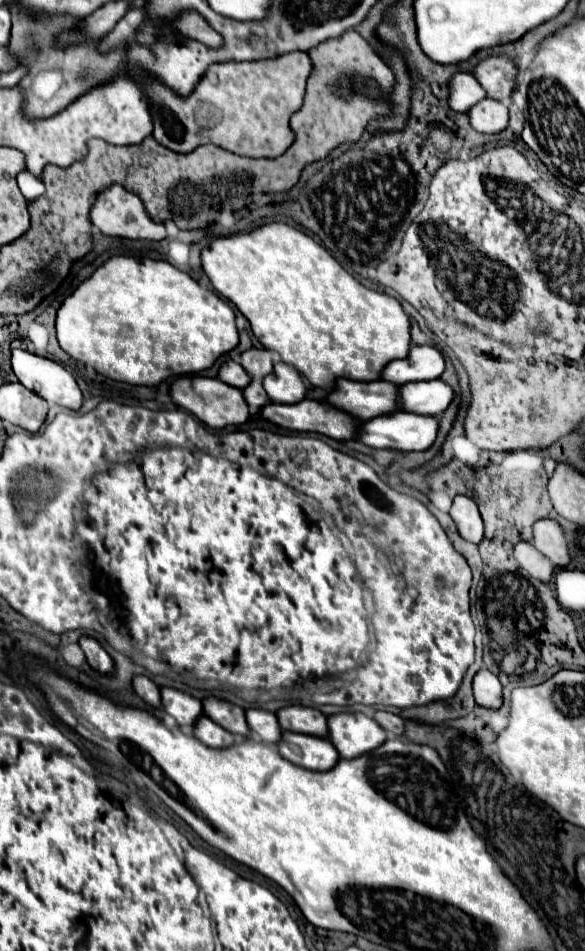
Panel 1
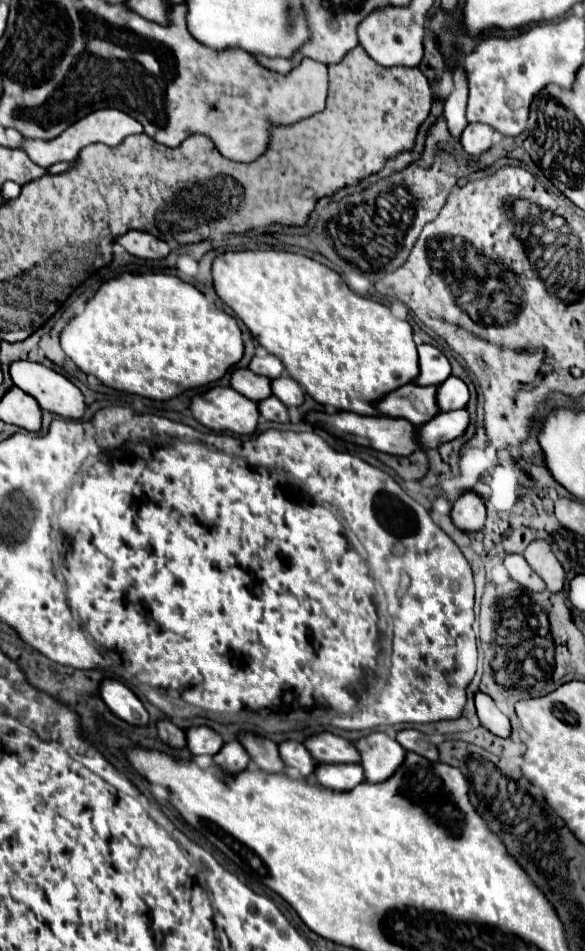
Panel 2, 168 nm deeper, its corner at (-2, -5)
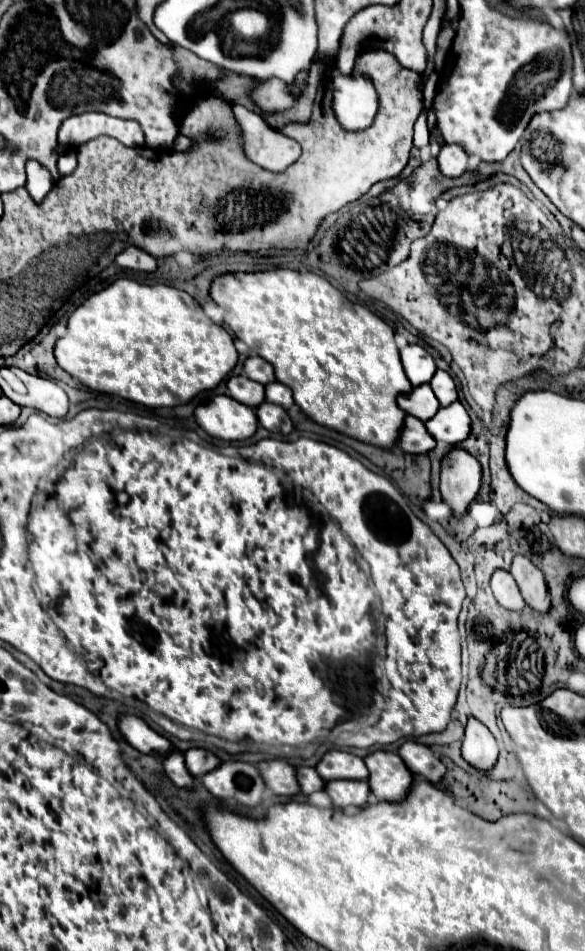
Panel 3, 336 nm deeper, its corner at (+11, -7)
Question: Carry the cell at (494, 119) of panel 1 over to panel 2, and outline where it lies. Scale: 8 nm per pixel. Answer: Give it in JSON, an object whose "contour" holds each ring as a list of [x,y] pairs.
{"contour":[[[468,125],[466,129],[464,129],[464,133],[462,133],[462,137],[460,137],[460,145],[462,145],[462,149],[468,153],[468,155],[472,155],[472,157],[478,157],[478,155],[482,155],[484,151],[488,151],[490,149],[490,145],[492,145],[492,135],[494,135],[494,131],[492,131],[492,127],[488,127],[488,125]]]}

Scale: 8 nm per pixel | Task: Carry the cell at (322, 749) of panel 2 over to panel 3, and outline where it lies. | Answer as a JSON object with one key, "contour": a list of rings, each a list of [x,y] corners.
{"contour":[[[327,751],[317,763],[317,773],[321,779],[367,779],[367,767],[361,757],[347,751]]]}

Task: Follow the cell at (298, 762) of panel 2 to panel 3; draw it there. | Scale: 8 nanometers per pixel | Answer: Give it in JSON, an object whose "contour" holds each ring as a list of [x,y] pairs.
{"contour":[[[297,767],[297,781],[305,795],[323,789],[323,779],[319,779],[319,775],[313,767]]]}

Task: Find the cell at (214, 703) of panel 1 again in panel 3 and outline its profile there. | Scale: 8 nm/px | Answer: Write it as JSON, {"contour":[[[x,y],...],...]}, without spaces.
{"contour":[[[271,759],[271,761],[259,761],[257,769],[261,771],[261,777],[265,785],[275,795],[293,795],[299,791],[299,783],[295,779],[295,769],[287,765],[283,759]]]}

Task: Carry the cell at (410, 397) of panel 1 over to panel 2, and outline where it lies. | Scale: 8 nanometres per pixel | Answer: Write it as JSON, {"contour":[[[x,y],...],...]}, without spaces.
{"contour":[[[450,375],[440,387],[438,387],[438,405],[442,411],[454,411],[464,409],[470,399],[468,387],[462,379]]]}

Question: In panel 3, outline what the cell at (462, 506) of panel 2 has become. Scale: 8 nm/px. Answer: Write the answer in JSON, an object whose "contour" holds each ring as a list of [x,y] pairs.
{"contour":[[[451,449],[441,461],[441,485],[439,485],[439,489],[441,489],[443,501],[449,505],[453,517],[461,519],[467,513],[467,507],[475,499],[479,485],[481,485],[481,465],[479,465],[479,461],[463,449]]]}

